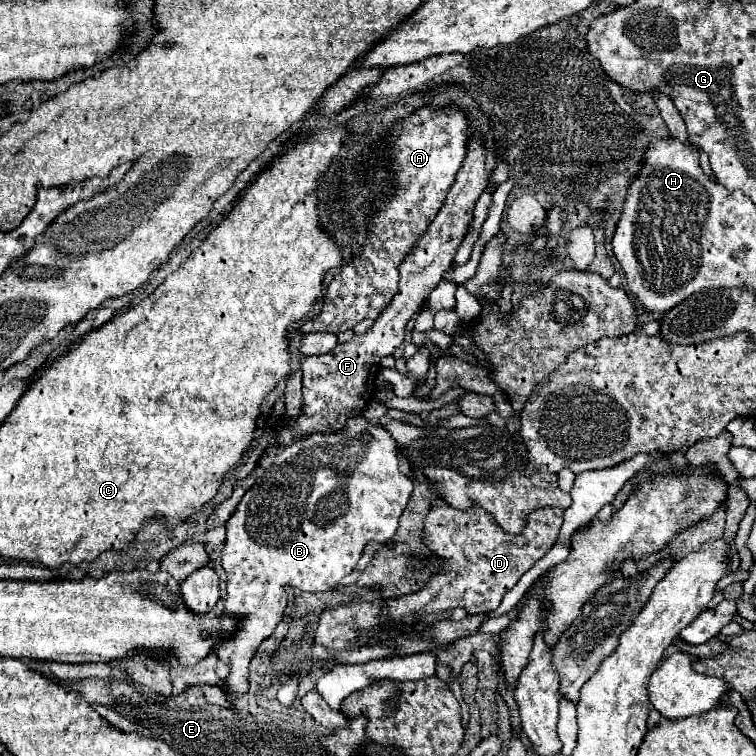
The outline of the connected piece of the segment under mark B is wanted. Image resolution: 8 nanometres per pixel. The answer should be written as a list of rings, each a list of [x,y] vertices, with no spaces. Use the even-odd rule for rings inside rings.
[[[364,416],[352,417],[347,421],[345,429],[341,433],[313,433],[313,435],[307,435],[305,439],[285,447],[285,449],[279,449],[277,455],[275,455],[275,461],[271,467],[267,467],[263,471],[263,475],[257,479],[257,483],[243,495],[241,499],[241,505],[237,505],[235,513],[231,515],[231,519],[227,521],[227,539],[225,539],[225,545],[223,545],[223,551],[221,551],[221,563],[225,567],[225,573],[227,573],[227,597],[225,597],[225,609],[223,613],[225,615],[239,615],[241,617],[241,625],[237,629],[237,633],[219,645],[217,649],[217,657],[229,665],[229,675],[225,677],[225,691],[227,691],[227,701],[231,703],[231,709],[235,709],[235,699],[245,695],[249,691],[249,663],[251,663],[251,657],[255,655],[255,651],[259,649],[259,645],[275,631],[277,623],[283,619],[283,611],[285,611],[285,605],[287,605],[287,587],[299,587],[301,591],[311,591],[311,593],[317,593],[317,591],[331,591],[339,585],[339,581],[347,575],[353,573],[355,565],[359,563],[361,555],[363,555],[363,549],[369,541],[379,541],[379,543],[385,543],[387,539],[393,537],[395,529],[397,529],[397,519],[399,515],[403,513],[405,505],[407,505],[407,499],[413,491],[413,483],[409,477],[405,477],[399,467],[397,467],[397,441],[392,437],[391,433],[387,429],[383,429],[381,425],[373,425]]]

